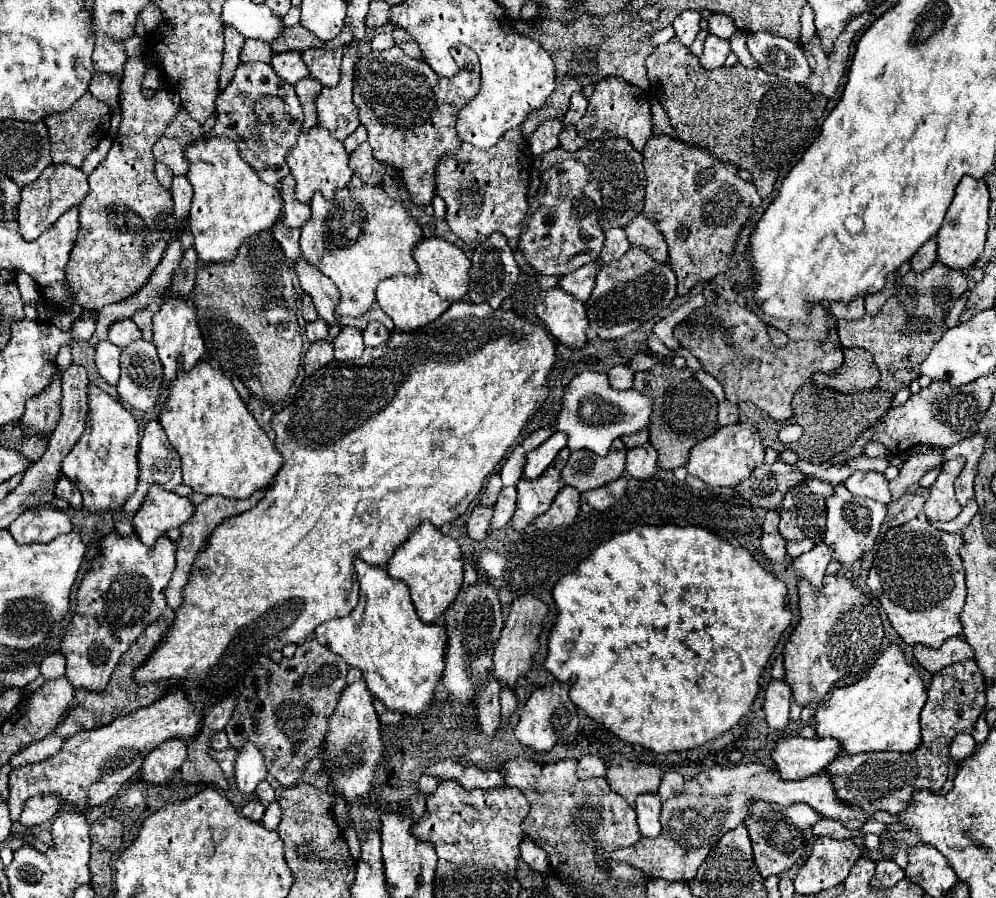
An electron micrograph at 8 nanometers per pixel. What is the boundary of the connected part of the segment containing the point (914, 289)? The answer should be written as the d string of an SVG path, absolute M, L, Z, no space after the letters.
M936 262L924 274L908 272L896 284L896 292L884 304L878 316L864 316L858 322L838 322L838 336L842 342L842 350L850 348L866 348L872 352L874 364L880 368L880 382L876 384L878 390L890 392L892 398L910 382L898 382L894 376L902 368L920 368L926 360L930 348L942 338L948 330L944 324L946 314L954 306L954 300L968 288L966 276L952 268L944 268L944 264Z

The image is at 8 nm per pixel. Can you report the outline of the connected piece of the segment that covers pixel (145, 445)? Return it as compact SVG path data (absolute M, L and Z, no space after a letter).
M152 420L146 424L144 428L144 436L140 440L140 452L138 452L138 462L140 462L140 480L138 480L138 490L136 494L132 494L128 498L128 502L124 504L124 518L132 520L138 512L138 508L142 506L142 500L146 498L148 490L152 484L162 486L164 490L176 490L178 484L182 484L182 468L180 468L180 456L178 452L172 448L172 444L168 444L168 438L164 436L164 430L160 426L158 420Z

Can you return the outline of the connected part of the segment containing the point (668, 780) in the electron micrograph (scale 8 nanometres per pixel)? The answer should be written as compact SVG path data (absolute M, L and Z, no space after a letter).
M668 772L668 774L664 774L662 786L660 786L660 790L658 790L660 800L666 802L666 800L670 800L670 798L676 798L676 794L680 794L680 790L682 790L682 784L684 784L684 780L682 780L682 776L680 776L678 772Z

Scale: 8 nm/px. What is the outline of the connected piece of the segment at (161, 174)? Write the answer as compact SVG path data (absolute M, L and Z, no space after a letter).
M156 162L156 178L166 190L170 190L170 186L172 186L172 176L174 174L170 172L170 168L164 162Z

